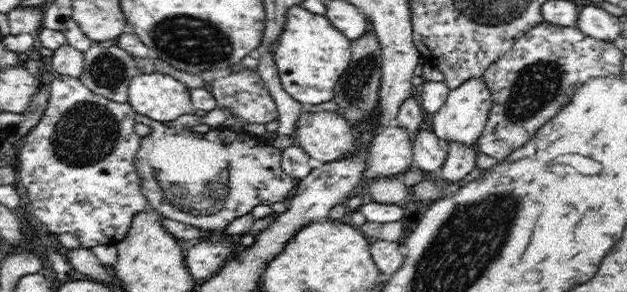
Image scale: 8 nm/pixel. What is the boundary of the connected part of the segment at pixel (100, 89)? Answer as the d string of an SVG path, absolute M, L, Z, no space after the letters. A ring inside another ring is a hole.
M95 42L83 55L85 67L81 81L93 93L114 102L126 103L130 79L139 74L134 56L116 44L101 48Z

